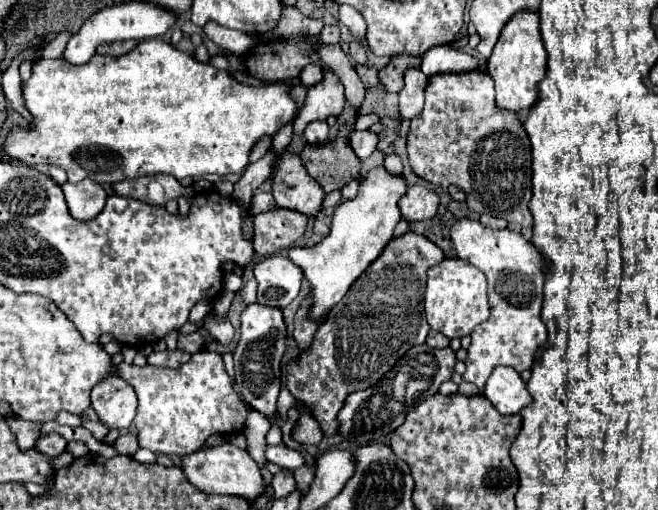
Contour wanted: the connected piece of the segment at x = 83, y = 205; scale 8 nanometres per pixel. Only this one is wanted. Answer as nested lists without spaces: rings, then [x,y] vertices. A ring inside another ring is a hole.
[[[86,178],[78,184],[72,184],[72,182],[66,182],[62,186],[64,190],[64,196],[66,196],[66,202],[68,202],[68,208],[70,208],[70,214],[76,218],[76,220],[92,220],[94,216],[98,216],[98,212],[104,208],[106,204],[106,190]]]

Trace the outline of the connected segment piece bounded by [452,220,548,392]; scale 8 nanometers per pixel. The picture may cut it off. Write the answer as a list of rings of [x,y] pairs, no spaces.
[[[458,220],[452,226],[452,242],[458,258],[480,268],[488,278],[490,318],[472,330],[466,374],[462,374],[466,382],[476,384],[482,392],[496,366],[512,366],[516,372],[530,370],[538,348],[546,342],[548,330],[540,318],[546,264],[544,256],[522,232],[492,230],[474,220]]]

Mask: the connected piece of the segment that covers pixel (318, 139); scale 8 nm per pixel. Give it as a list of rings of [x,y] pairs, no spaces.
[[[316,120],[316,122],[310,122],[304,130],[304,136],[308,142],[314,142],[314,144],[322,144],[326,138],[328,138],[328,124],[326,120]]]

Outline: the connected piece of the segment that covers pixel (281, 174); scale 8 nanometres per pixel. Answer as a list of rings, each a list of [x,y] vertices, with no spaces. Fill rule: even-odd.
[[[284,150],[276,156],[274,162],[272,196],[276,200],[276,206],[280,208],[316,216],[322,210],[326,192],[314,178],[310,178],[300,156]]]

